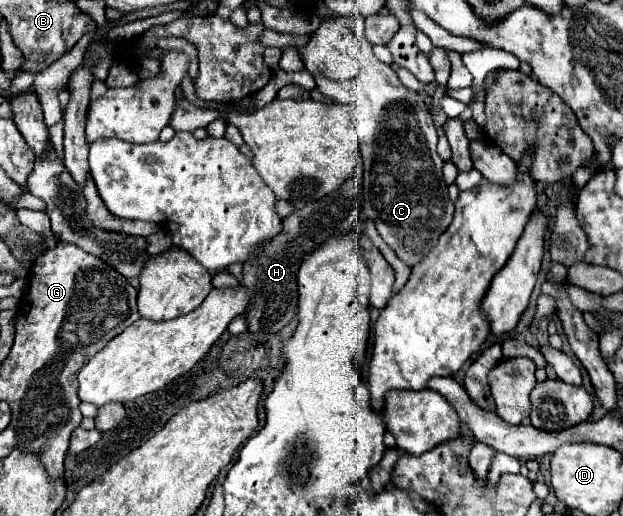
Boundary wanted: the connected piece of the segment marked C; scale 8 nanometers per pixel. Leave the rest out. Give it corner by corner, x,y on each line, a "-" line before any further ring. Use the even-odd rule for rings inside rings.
351,16
325,19
319,30
311,36
309,44
299,48
299,52
305,68
313,74
321,94
331,96
337,104
347,104
353,108
353,124
357,128
359,148
365,164
363,212
375,222
381,238
397,254
397,258
413,268
423,260
423,256
435,246
437,238
451,224
453,202
447,196
447,184
443,182
441,174
443,160
437,156
437,132
421,94
405,88
403,84
391,82
391,78
397,78
397,74
391,66
379,62
373,56
363,30
365,22
351,20

